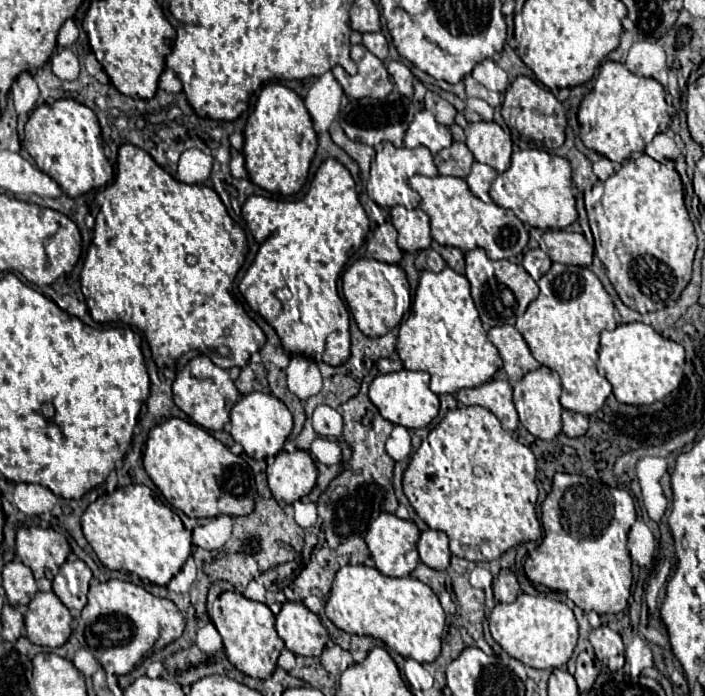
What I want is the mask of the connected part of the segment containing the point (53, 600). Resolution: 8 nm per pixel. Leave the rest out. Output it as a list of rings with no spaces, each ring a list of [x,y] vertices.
[[[36,593],[24,615],[26,637],[34,645],[60,647],[72,633],[72,615],[68,607],[52,593]]]

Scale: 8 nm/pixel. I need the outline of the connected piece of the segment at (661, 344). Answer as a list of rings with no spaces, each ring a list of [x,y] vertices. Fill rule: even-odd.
[[[646,323],[618,325],[614,331],[602,331],[600,335],[598,373],[610,381],[620,403],[652,405],[680,385],[684,377],[684,347],[664,339]]]

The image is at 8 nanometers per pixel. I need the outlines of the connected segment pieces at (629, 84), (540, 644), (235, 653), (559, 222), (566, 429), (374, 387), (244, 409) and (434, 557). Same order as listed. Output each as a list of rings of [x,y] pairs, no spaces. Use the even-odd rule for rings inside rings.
[[[606,61],[598,71],[594,89],[580,103],[578,121],[580,139],[588,149],[594,149],[614,163],[622,163],[634,151],[644,151],[654,135],[666,131],[670,115],[664,101],[664,88],[656,79],[638,77],[622,63]],[[624,133],[642,133],[642,137],[622,137]]]
[[[520,593],[514,603],[496,603],[490,617],[490,633],[494,641],[514,659],[534,669],[564,667],[572,657],[578,641],[578,621],[566,603]]]
[[[222,591],[212,605],[210,619],[222,635],[228,661],[236,669],[256,679],[270,677],[270,673],[276,669],[276,659],[284,647],[284,641],[274,629],[274,613],[268,609],[268,605],[250,601],[236,591]]]
[[[522,149],[512,153],[512,163],[494,179],[490,197],[496,205],[514,211],[522,223],[538,229],[566,229],[578,217],[568,159],[540,149]]]
[[[562,411],[562,433],[566,437],[580,437],[588,429],[588,417],[576,411]]]
[[[402,369],[402,371],[378,375],[370,385],[370,399],[378,407],[384,419],[408,429],[426,427],[438,415],[440,409],[438,395],[430,391],[430,375],[426,371]]]
[[[252,391],[248,395],[242,395],[230,411],[230,435],[234,437],[236,443],[244,447],[244,451],[252,459],[258,459],[258,461],[278,455],[290,431],[292,431],[292,413],[278,397],[270,393]]]
[[[422,531],[418,541],[418,553],[422,563],[430,565],[432,569],[448,569],[450,565],[450,549],[448,549],[448,537],[442,531]]]

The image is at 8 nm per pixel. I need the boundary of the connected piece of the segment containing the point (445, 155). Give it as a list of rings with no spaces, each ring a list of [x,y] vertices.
[[[454,141],[450,147],[442,149],[434,155],[436,167],[442,175],[454,175],[454,177],[466,177],[470,173],[470,167],[474,163],[474,155],[464,143]]]

